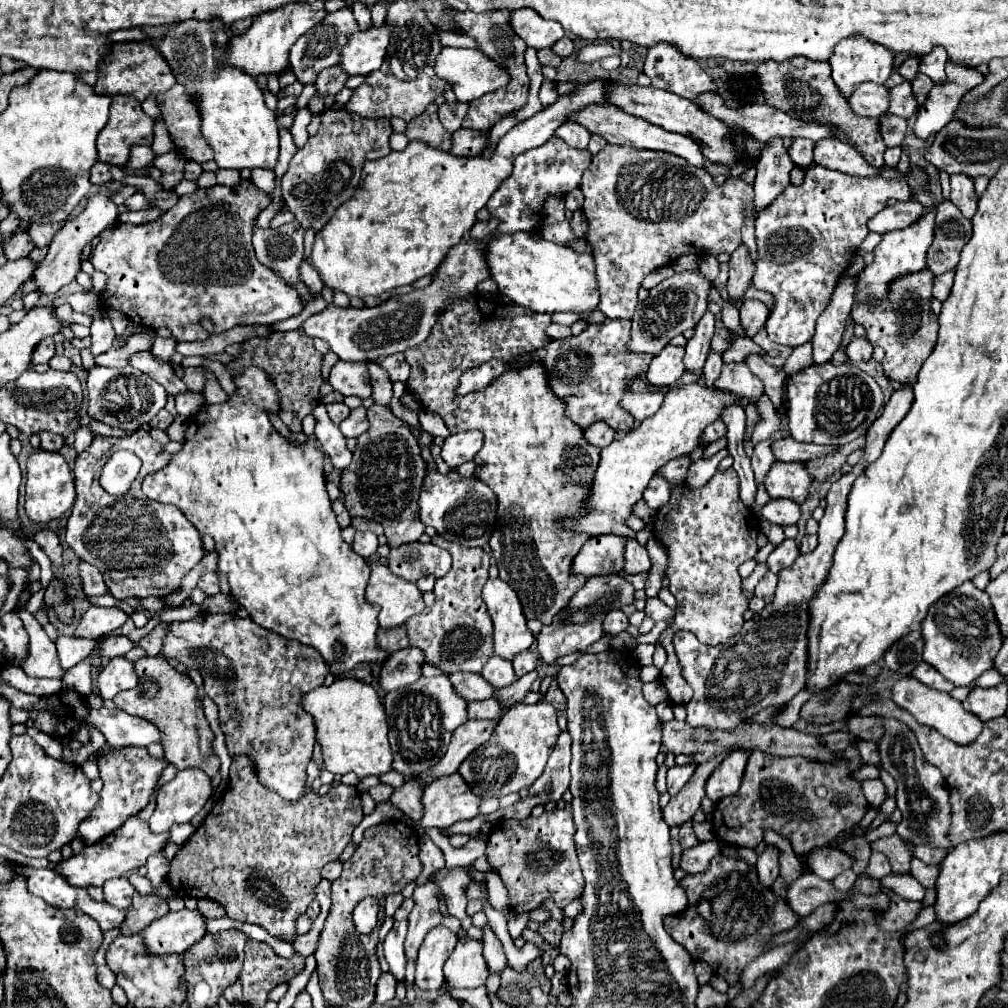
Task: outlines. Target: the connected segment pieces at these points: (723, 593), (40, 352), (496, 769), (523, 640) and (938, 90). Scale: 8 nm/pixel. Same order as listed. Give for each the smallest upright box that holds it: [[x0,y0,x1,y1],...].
[[653,455,759,705],[33,339,55,363],[459,701,559,797],[483,579,535,661],[915,63,983,141]]

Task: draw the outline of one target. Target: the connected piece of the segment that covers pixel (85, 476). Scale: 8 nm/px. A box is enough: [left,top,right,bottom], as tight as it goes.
[65,431,205,599]

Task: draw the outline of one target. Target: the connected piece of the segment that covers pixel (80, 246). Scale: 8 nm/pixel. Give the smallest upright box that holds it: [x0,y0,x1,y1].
[33,179,125,295]

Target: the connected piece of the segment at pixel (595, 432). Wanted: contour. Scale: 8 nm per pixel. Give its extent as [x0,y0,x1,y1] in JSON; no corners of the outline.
[585,423,615,447]

